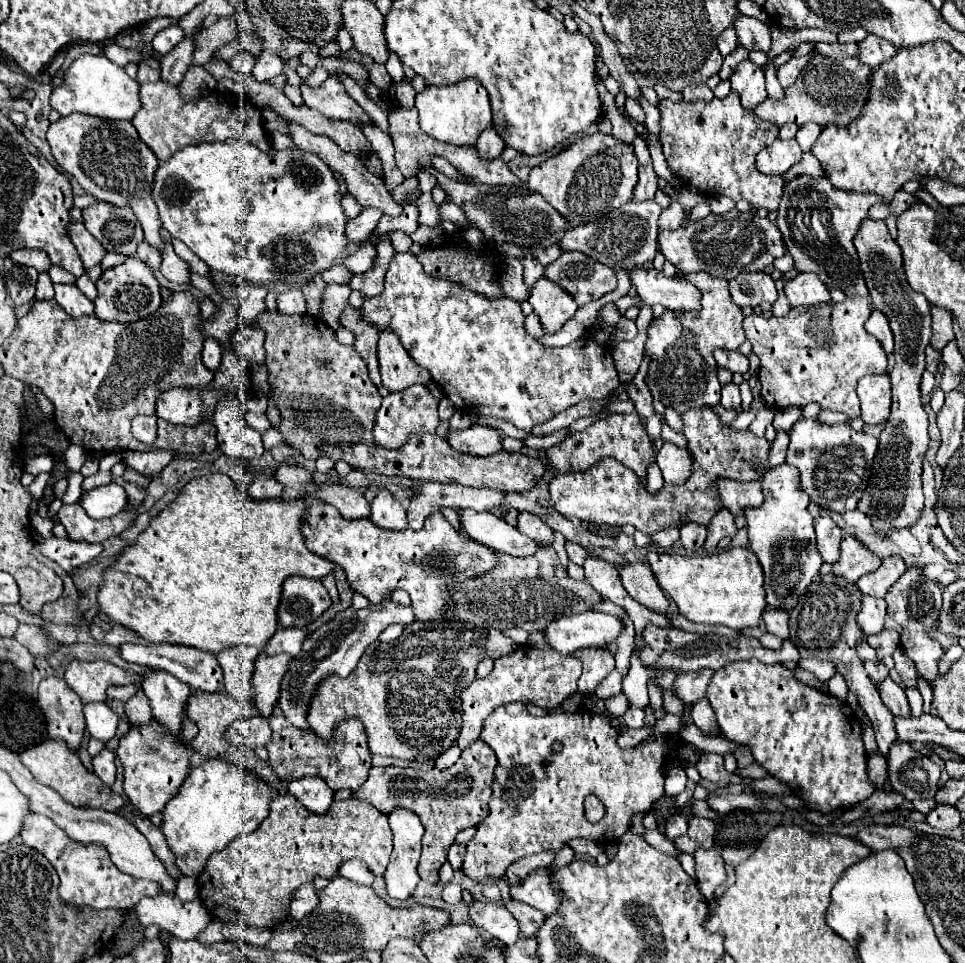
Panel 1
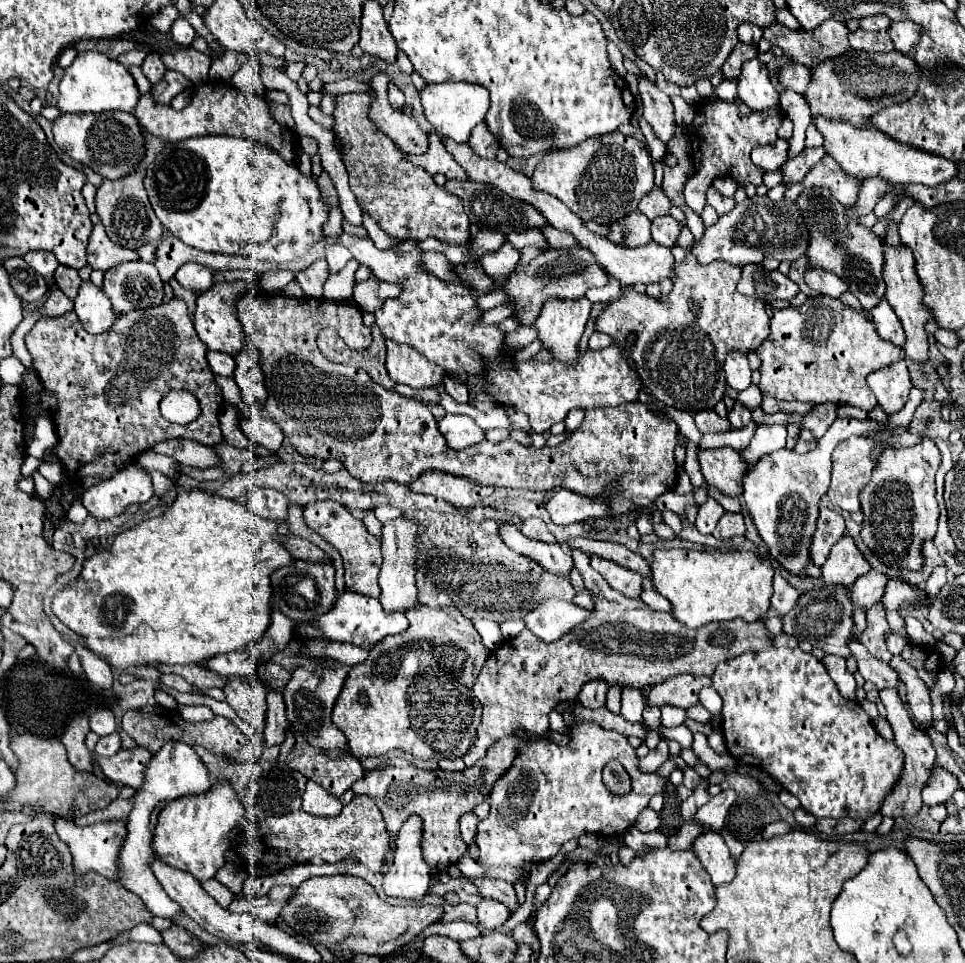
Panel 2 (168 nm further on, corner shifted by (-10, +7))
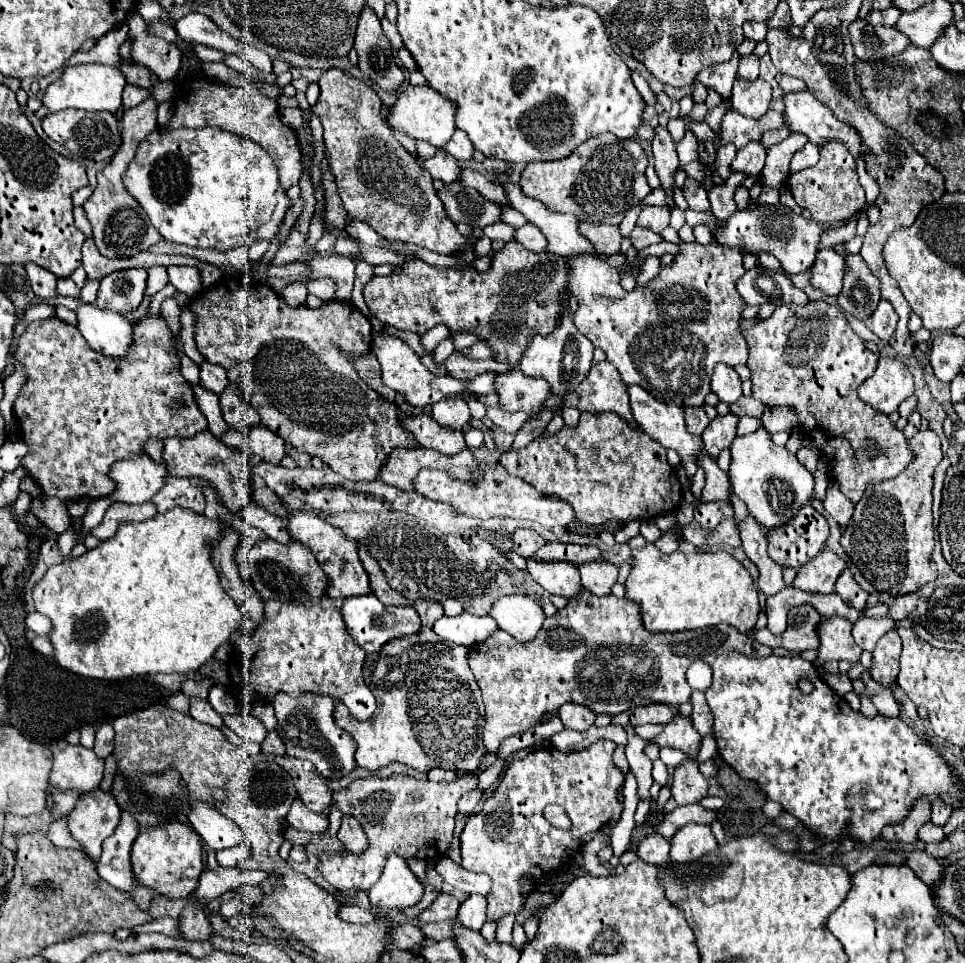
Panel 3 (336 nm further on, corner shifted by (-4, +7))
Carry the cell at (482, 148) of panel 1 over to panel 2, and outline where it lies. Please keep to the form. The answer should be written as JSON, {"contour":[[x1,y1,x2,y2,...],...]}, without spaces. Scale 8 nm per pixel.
{"contour":[[480,123,480,125,474,127,468,143,470,143,470,147,474,149,476,155,486,157,486,159,496,159,496,153,500,149,498,137,492,137,490,129,486,129,486,123]]}

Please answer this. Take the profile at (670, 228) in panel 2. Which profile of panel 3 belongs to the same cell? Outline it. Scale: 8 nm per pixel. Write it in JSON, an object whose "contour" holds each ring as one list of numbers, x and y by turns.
{"contour":[[634,227,634,231,628,235,630,243,634,249,644,249,648,245,654,245,654,243,660,243,662,241,662,235,658,233,652,233,650,229,640,229,640,227]]}

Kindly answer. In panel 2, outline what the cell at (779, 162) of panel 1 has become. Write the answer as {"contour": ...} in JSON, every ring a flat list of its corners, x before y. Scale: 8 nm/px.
{"contour":[[776,139,770,145,756,147,752,151,752,161,764,171,778,171,788,161,788,151,790,151,790,143]]}

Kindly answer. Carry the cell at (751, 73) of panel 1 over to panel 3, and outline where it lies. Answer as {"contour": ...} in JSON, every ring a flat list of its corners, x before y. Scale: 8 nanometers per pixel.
{"contour":[[738,79,732,89,730,105,744,117,760,119,768,111,770,103,770,83,756,79,756,81,742,81]]}

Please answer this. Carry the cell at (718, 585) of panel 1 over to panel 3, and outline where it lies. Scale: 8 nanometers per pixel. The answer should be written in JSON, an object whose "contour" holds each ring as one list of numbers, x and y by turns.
{"contour":[[636,535,630,539,630,551,632,551,632,571,626,579,626,599,640,605,640,615,644,629,650,633,676,633,676,631,688,631,688,629,700,629,700,627,712,627,718,623,732,625,734,629,740,629,740,633,750,633,756,623,758,615,758,591,750,577,750,573,726,551,716,553,698,553,698,551,674,551,672,555,666,555,658,551,652,543,648,543,642,535]]}

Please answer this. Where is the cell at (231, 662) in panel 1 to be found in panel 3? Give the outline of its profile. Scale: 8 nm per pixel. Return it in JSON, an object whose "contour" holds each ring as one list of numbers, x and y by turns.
{"contour":[[226,715,224,717,224,725,228,729,232,729,234,733,238,733,242,739,246,741,254,741,254,743,262,743,264,737,268,735,266,727,256,719,256,717,244,717,244,715]]}

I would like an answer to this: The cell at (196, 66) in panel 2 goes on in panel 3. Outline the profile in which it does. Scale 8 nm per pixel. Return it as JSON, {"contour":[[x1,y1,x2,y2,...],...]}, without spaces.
{"contour":[[132,9,132,17,128,17,126,23,130,27,128,37,132,39,132,59,154,71,160,81,170,81,180,69,180,49,174,43,166,43,164,39,152,35,148,31,148,23,136,9]]}

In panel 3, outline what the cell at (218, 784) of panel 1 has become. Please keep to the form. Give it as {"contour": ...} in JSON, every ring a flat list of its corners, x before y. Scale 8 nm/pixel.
{"contour":[[176,821,142,831,132,845,132,873,136,873,136,881,140,881,142,887,162,897,188,897,198,887,198,877,202,873,202,847,198,833]]}

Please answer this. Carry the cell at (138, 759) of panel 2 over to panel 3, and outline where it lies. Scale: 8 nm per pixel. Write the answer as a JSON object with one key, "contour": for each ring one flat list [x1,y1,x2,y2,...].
{"contour":[[56,743,50,745,52,751,52,771,50,771,50,787,58,791,78,791,86,793,98,787,102,781,104,759,98,759,92,749,84,749,82,745,66,745,60,749]]}

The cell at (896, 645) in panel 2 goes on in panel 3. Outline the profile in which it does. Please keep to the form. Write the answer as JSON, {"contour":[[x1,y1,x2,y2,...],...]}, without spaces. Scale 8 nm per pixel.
{"contour":[[888,631,876,645,876,649,872,651,872,667,868,669,870,677,888,687,892,683,896,683,896,675,898,675,898,657,902,651,902,643,896,631]]}

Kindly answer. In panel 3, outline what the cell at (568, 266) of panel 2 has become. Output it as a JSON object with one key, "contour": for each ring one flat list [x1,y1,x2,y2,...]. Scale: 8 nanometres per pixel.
{"contour":[[510,241,502,251,494,255,492,267,486,273,476,271,458,271,448,269,440,271,422,259,412,259,402,265,400,273,392,273,386,277,372,277,364,287,364,301,374,317,384,321,390,327,402,331,414,331,418,335,426,333,436,325,446,325,452,333,468,331,478,335,492,351,494,359,500,363,508,363,510,367,518,367,528,341,534,335,550,335,558,327,558,291,566,287,568,265,564,257,556,257,550,253,528,253,520,243]]}

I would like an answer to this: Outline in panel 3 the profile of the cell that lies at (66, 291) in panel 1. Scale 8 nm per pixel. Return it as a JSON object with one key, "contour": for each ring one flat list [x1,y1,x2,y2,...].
{"contour":[[82,303,76,317,78,331,94,351,110,359,124,359,128,355,128,349,134,343,132,325,120,313,100,309,94,303]]}

